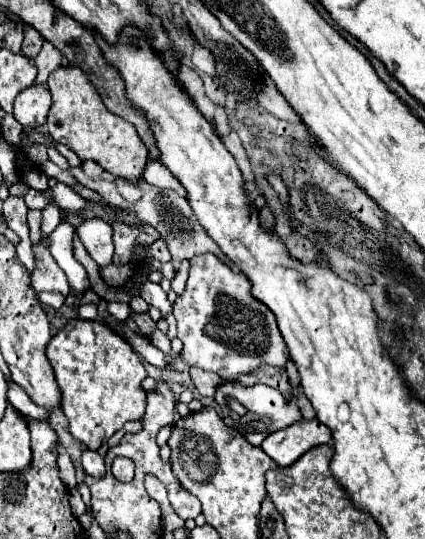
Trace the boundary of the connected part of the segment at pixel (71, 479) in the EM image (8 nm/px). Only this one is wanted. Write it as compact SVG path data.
M60 447L58 449L58 467L60 467L60 479L68 489L76 487L76 469L72 465L72 459L66 455L66 451Z

